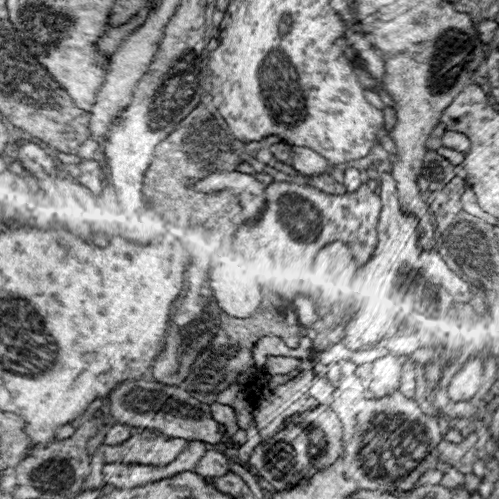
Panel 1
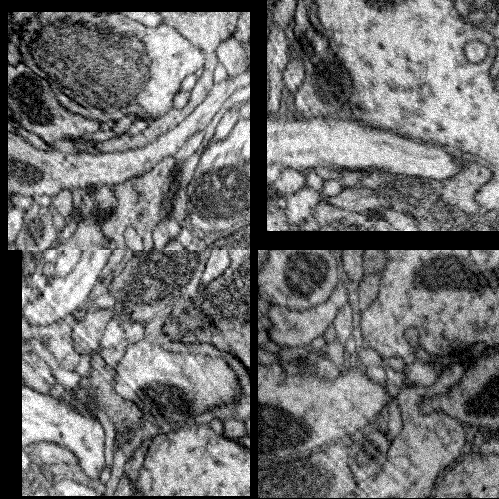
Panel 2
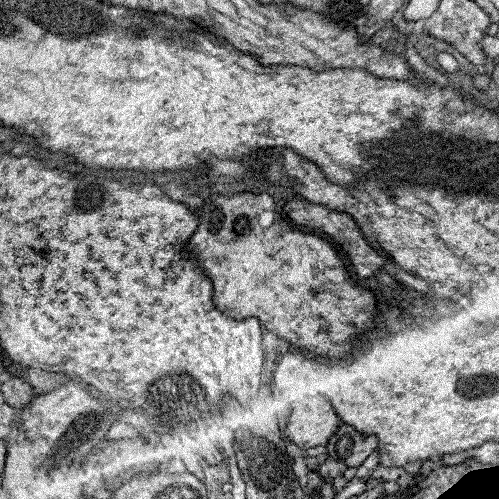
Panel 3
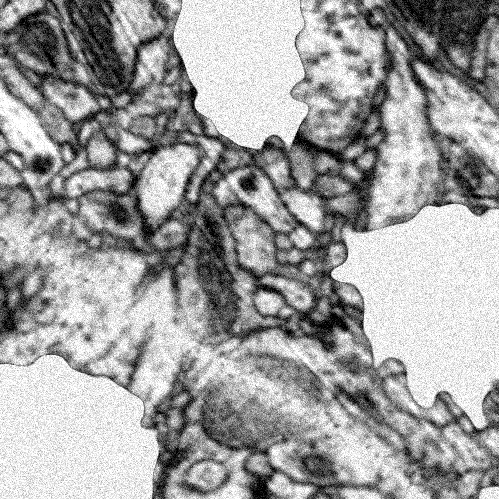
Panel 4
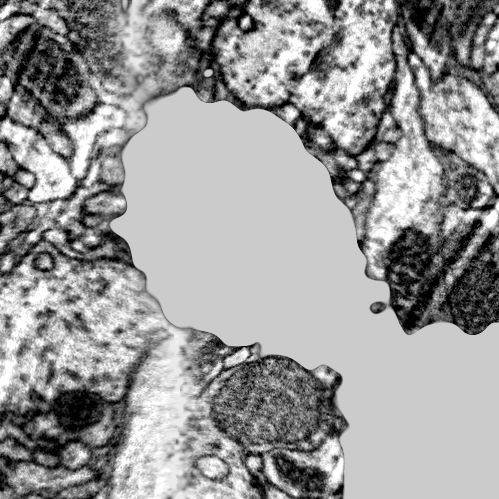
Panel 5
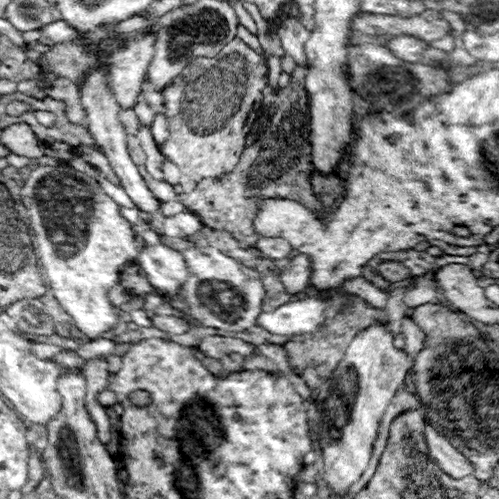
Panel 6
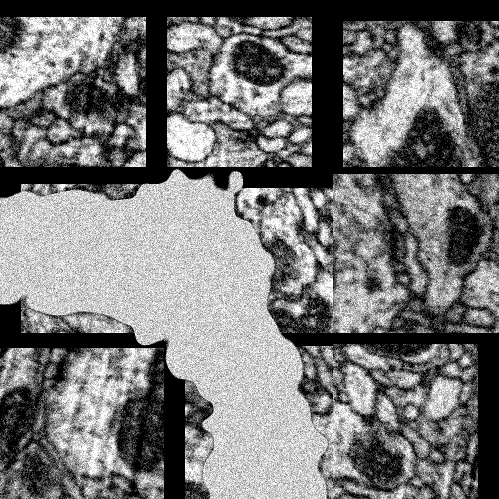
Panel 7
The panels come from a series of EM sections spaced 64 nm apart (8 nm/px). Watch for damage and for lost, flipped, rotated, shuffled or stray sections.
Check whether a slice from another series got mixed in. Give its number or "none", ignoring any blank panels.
3

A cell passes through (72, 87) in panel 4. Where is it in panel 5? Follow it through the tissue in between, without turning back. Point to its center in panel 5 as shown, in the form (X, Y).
(83, 130)

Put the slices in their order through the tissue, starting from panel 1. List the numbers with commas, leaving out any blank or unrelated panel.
1, 7, 6, 2, 5, 4

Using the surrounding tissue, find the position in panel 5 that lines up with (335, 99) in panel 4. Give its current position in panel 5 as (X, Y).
(351, 96)

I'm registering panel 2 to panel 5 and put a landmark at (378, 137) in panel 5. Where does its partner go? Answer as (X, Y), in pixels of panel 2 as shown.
(383, 357)

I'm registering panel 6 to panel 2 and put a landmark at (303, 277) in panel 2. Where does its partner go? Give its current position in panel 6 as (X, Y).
(221, 298)

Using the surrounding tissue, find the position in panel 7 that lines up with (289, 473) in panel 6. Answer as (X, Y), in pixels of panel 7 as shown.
(66, 374)

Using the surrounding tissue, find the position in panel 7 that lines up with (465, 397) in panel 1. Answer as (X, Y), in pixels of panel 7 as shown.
(439, 422)

